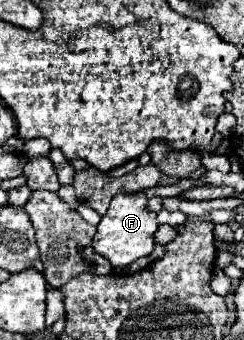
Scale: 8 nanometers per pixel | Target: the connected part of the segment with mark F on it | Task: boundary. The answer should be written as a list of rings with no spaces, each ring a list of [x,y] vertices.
[[[144,191],[140,193],[120,193],[110,201],[110,207],[102,221],[98,223],[98,231],[94,235],[92,247],[96,253],[106,257],[112,267],[128,267],[140,257],[146,257],[154,249],[152,235],[158,229],[158,219],[156,213],[148,209],[148,197]]]

